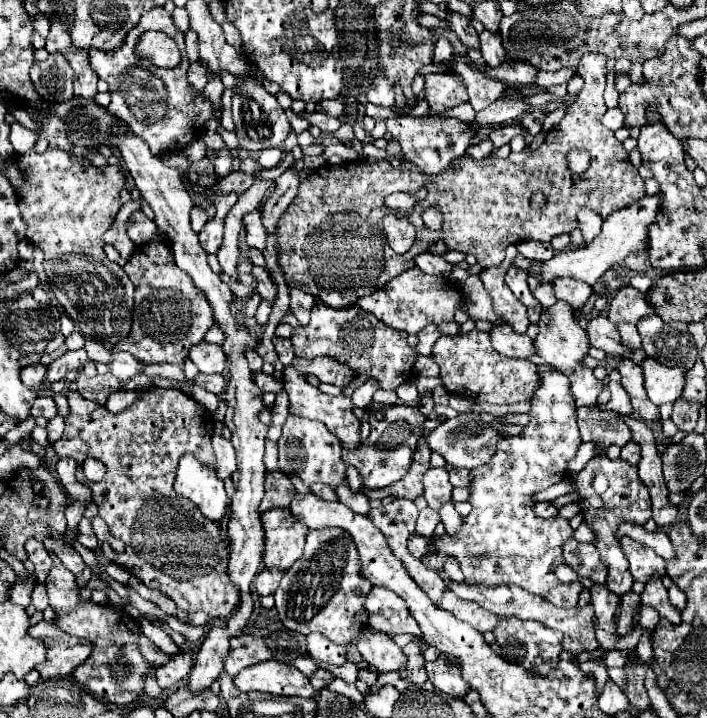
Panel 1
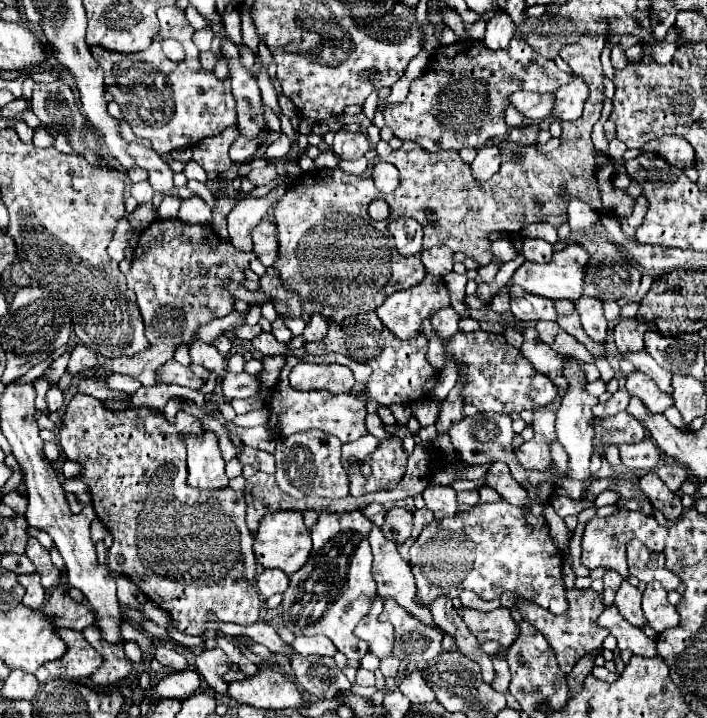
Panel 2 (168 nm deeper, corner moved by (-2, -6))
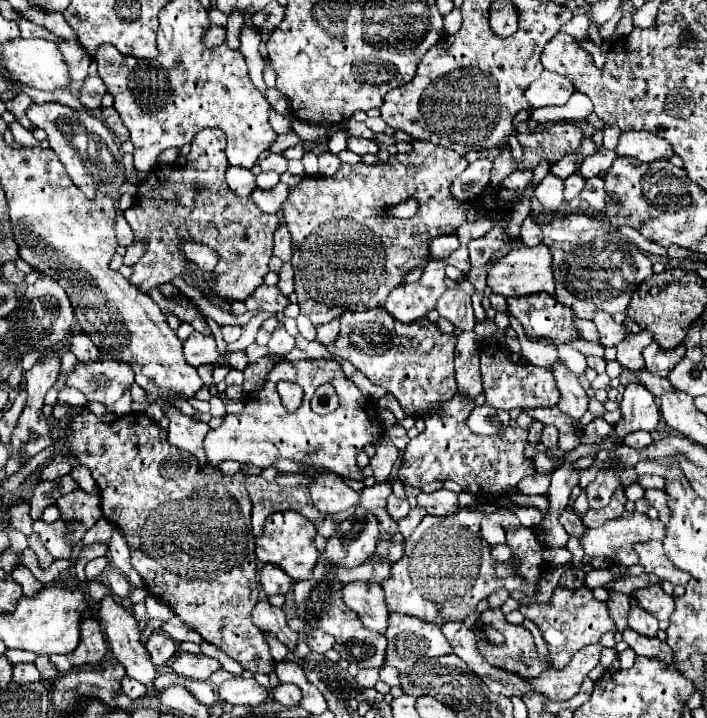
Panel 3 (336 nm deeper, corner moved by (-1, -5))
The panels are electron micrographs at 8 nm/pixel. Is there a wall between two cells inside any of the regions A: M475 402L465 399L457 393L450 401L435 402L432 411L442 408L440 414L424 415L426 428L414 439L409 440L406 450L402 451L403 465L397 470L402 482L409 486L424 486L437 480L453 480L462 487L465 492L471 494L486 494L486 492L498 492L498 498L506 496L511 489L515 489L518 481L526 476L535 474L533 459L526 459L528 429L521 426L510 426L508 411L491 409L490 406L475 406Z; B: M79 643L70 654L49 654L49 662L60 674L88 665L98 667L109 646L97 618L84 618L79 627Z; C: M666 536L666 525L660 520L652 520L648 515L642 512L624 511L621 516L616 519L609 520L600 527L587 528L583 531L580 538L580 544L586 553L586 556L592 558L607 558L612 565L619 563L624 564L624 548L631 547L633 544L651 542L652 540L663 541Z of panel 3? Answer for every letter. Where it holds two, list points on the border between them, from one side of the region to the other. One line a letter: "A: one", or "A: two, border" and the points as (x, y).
A: two, border (475, 406), (465, 419), (465, 426), (472, 433), (495, 434), (509, 425)
B: one
C: one

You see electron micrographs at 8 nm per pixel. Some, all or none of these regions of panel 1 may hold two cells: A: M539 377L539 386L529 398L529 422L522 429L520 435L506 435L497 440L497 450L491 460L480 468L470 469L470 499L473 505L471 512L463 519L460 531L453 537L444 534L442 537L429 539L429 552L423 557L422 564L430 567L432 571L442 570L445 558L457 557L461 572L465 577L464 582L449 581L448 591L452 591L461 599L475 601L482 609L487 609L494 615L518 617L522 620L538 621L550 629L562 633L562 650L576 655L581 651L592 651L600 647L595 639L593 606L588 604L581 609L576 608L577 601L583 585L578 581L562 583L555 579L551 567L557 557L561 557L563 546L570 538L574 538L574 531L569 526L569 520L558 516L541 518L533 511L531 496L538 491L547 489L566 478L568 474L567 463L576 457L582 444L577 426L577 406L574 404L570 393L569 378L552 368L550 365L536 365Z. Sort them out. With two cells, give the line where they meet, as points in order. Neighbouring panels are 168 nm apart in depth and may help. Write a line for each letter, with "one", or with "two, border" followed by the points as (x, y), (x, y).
A: two, border (464, 582), (485, 585), (517, 584), (527, 591), (541, 596), (555, 606), (575, 608)

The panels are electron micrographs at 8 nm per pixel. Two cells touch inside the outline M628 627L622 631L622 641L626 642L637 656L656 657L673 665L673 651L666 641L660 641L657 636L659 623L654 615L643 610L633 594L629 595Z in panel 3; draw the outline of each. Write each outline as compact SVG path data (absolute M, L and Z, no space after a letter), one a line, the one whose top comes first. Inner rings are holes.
M633 594L629 595L629 611L627 614L628 627L636 633L648 637L656 637L659 629L659 623L654 615L643 610L636 601Z
M630 627L622 631L622 641L626 642L637 656L656 657L666 665L673 665L674 663L673 651L667 646L666 641L663 642L656 637L638 634Z

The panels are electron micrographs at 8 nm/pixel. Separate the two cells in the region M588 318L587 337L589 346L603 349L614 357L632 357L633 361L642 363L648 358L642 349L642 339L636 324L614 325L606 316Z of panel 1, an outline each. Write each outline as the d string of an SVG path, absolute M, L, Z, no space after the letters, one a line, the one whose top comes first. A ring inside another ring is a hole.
M597 313L598 316L588 318L587 337L589 346L595 349L603 349L605 353L614 357L627 356L632 357L633 361L642 363L648 358L645 350L634 350L630 352L621 342L621 336L618 333L617 326L614 325L606 316Z
M616 324L621 342L630 352L640 350L642 348L642 339L639 336L636 324Z

